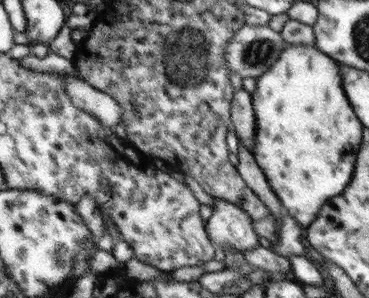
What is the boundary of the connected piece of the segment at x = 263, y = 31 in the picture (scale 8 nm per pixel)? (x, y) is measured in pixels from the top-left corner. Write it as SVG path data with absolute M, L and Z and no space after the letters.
M244 25L231 38L227 45L227 53L224 54L230 76L237 73L246 79L253 77L257 79L263 72L268 71L272 64L278 59L287 43L281 37L280 32L274 31L269 25Z

